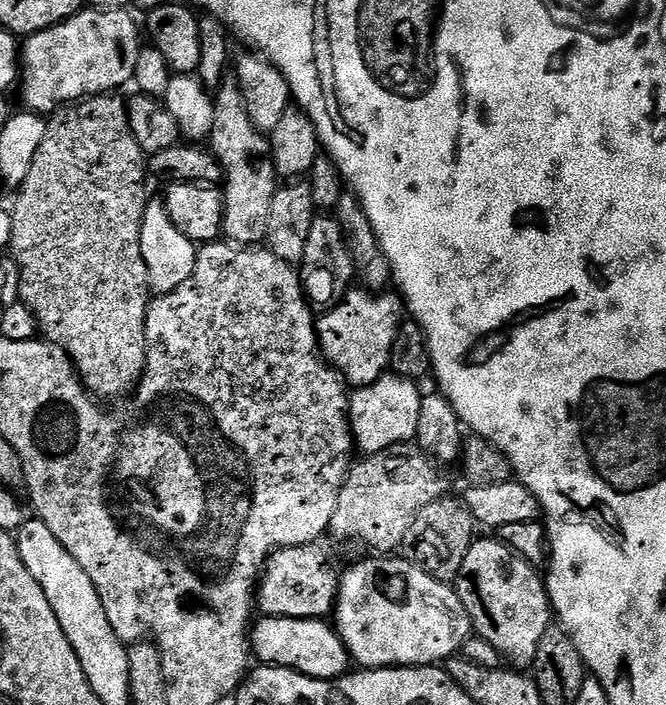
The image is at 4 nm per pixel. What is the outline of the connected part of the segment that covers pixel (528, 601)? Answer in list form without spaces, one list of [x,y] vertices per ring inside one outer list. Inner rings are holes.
[[[477,538],[470,550],[466,550],[462,570],[454,581],[458,598],[472,623],[473,633],[490,642],[500,657],[516,670],[531,669],[542,634],[546,634],[546,630],[554,624],[545,577],[536,572],[539,571],[499,538]]]

